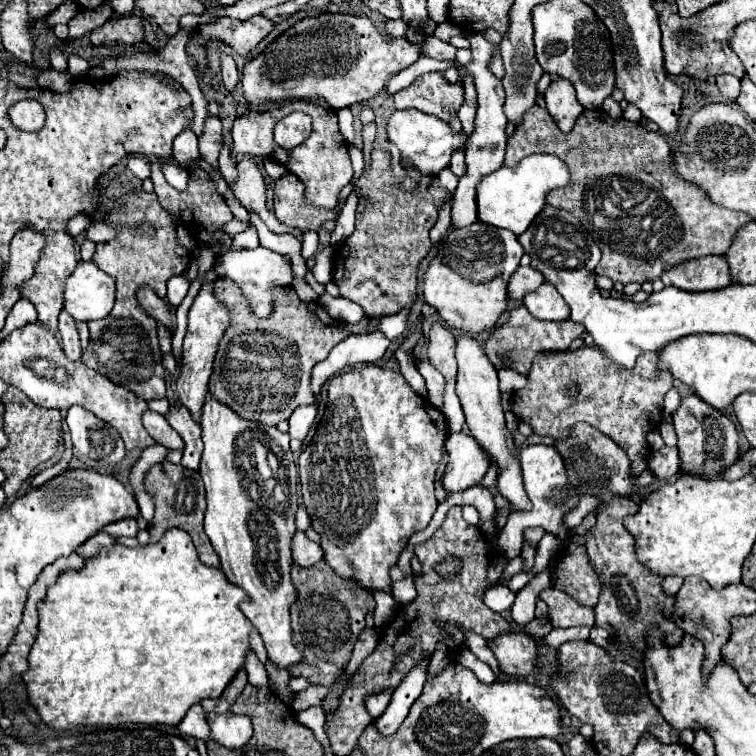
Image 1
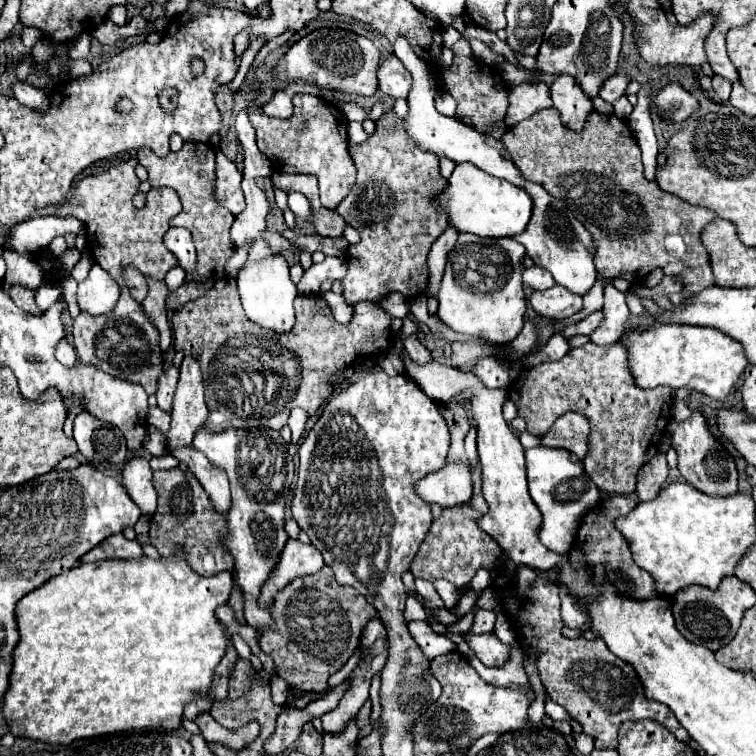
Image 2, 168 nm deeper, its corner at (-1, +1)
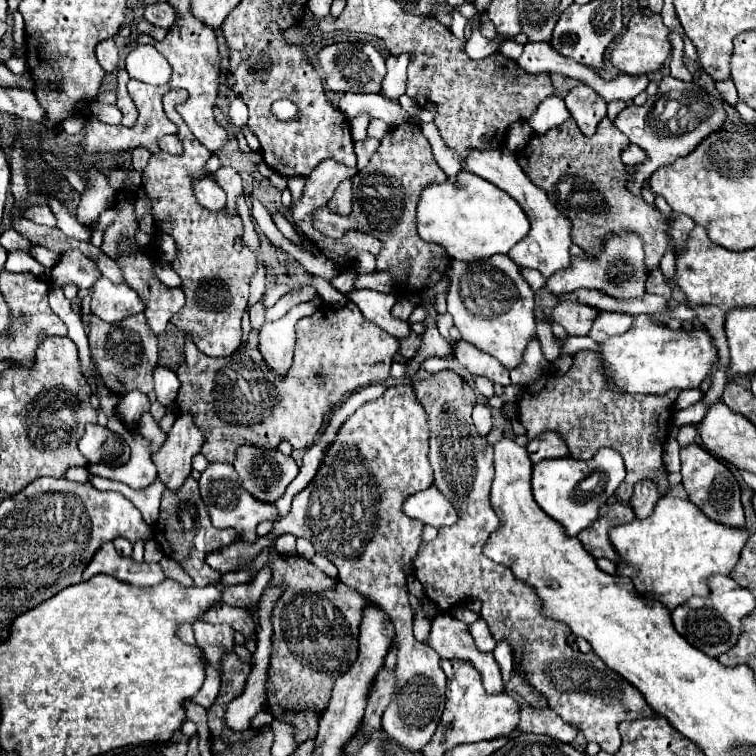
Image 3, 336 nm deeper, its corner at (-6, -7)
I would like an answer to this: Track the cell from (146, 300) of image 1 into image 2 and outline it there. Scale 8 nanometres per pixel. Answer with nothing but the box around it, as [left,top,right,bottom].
[124,267,148,303]

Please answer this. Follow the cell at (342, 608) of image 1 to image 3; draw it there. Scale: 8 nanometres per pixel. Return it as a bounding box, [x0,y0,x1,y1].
[267,555,365,745]

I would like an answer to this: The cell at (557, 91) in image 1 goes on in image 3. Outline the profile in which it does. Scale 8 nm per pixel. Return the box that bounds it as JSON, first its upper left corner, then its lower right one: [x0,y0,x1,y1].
[565,85,607,137]

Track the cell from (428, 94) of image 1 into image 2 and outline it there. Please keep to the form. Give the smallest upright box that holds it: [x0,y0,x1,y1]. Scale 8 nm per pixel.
[378,55,412,99]

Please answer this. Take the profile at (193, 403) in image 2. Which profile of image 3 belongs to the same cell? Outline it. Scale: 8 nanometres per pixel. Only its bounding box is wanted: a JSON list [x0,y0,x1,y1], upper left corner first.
[153,415,203,491]

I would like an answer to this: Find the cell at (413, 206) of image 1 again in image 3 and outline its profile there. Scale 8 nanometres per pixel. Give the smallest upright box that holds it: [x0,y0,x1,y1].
[313,121,451,297]

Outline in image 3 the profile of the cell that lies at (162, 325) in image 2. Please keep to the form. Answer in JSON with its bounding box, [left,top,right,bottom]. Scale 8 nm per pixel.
[115,251,185,335]

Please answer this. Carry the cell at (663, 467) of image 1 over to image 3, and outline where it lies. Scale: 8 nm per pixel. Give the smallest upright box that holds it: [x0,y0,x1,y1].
[629,481,659,519]

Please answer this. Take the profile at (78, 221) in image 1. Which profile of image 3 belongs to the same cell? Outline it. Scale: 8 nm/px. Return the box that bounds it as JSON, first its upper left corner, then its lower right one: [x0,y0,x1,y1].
[5,251,49,279]

